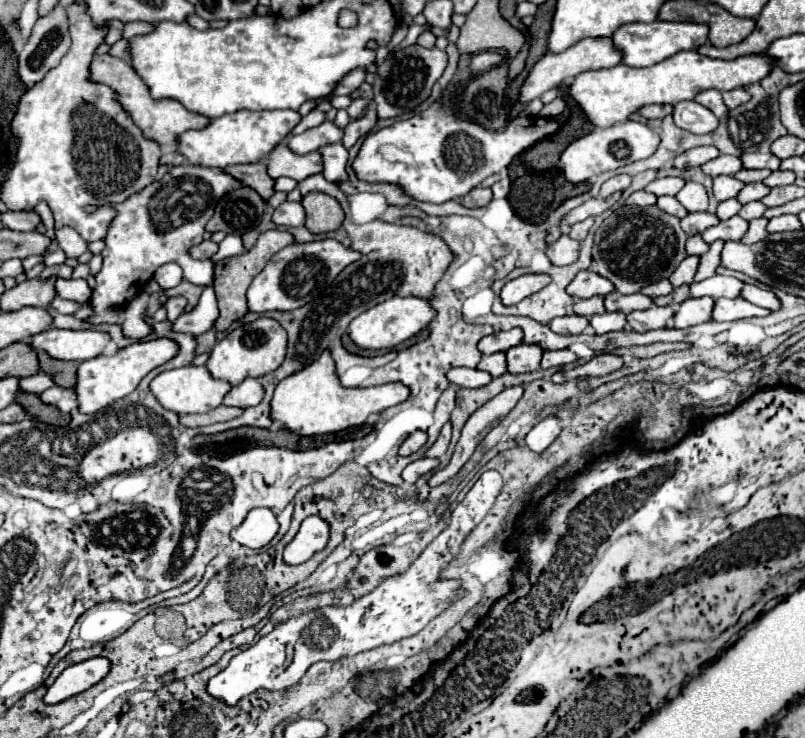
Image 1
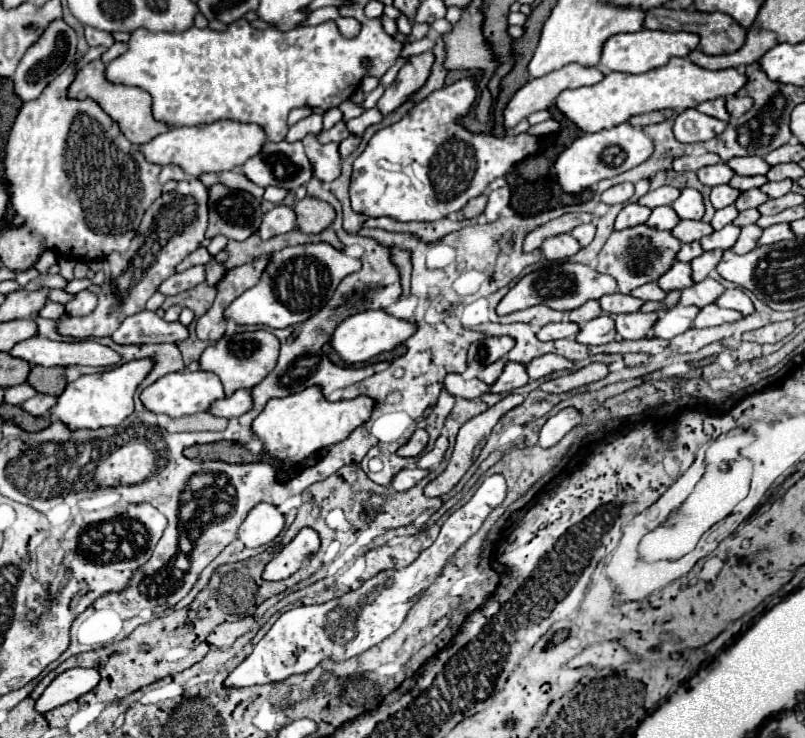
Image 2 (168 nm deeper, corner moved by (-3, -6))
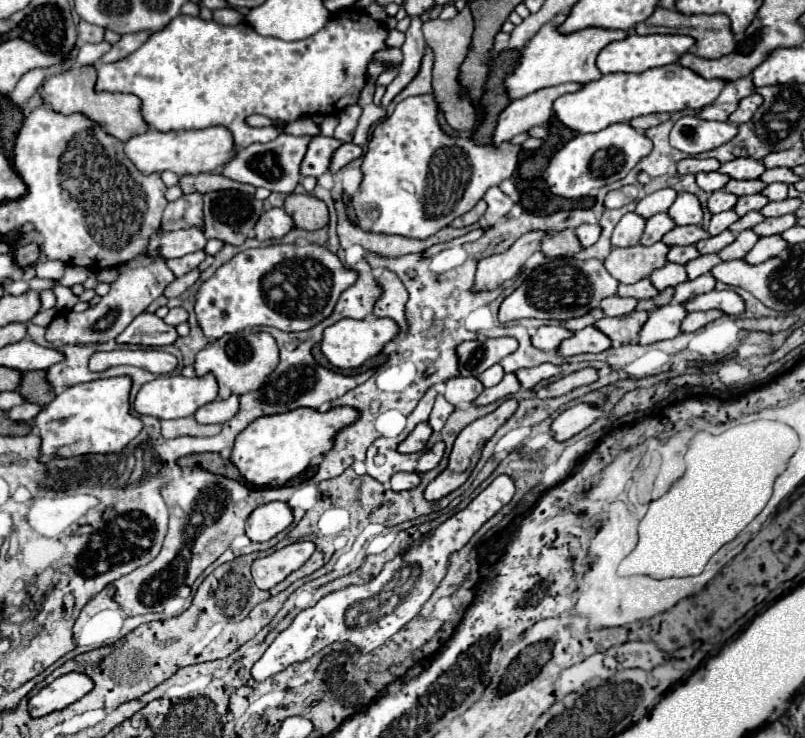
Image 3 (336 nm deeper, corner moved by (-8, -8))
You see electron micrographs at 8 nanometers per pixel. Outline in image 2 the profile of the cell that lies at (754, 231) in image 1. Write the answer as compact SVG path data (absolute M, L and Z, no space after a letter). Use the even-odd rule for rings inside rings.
M745 225L741 229L741 235L739 235L737 243L731 247L731 251L733 253L749 253L749 251L753 251L757 247L757 241L759 241L761 233L763 233L761 227L757 227L757 225Z

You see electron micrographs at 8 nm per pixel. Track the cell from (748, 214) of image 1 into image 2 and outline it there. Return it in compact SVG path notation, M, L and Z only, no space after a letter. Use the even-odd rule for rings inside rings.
M745 209L745 211L741 211L739 217L735 219L735 225L737 225L737 227L751 225L751 223L755 223L759 217L761 217L761 213L759 213L757 209Z

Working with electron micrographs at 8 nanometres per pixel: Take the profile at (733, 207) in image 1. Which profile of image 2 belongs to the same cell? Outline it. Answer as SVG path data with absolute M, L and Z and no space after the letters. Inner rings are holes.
M731 205L731 207L725 207L725 209L719 209L719 211L715 211L715 217L713 217L713 221L711 221L711 227L713 227L715 231L719 231L721 227L729 225L737 215L739 215L739 211L737 211L733 205Z

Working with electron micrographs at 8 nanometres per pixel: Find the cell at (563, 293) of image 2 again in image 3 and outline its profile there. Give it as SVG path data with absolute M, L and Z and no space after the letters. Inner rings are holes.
M574 257L552 259L540 265L538 269L534 269L528 275L528 279L502 301L498 319L500 323L508 323L522 317L556 319L556 321L582 317L584 313L598 307L604 297L616 295L616 289L618 289L618 281L604 269L602 261L598 259L588 259L588 261L578 261Z

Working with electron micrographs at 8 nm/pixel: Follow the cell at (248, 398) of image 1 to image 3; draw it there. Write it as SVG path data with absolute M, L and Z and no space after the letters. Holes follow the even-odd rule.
M230 395L228 399L216 399L204 407L200 407L194 417L200 423L226 423L230 421L240 407L240 397L238 395Z

